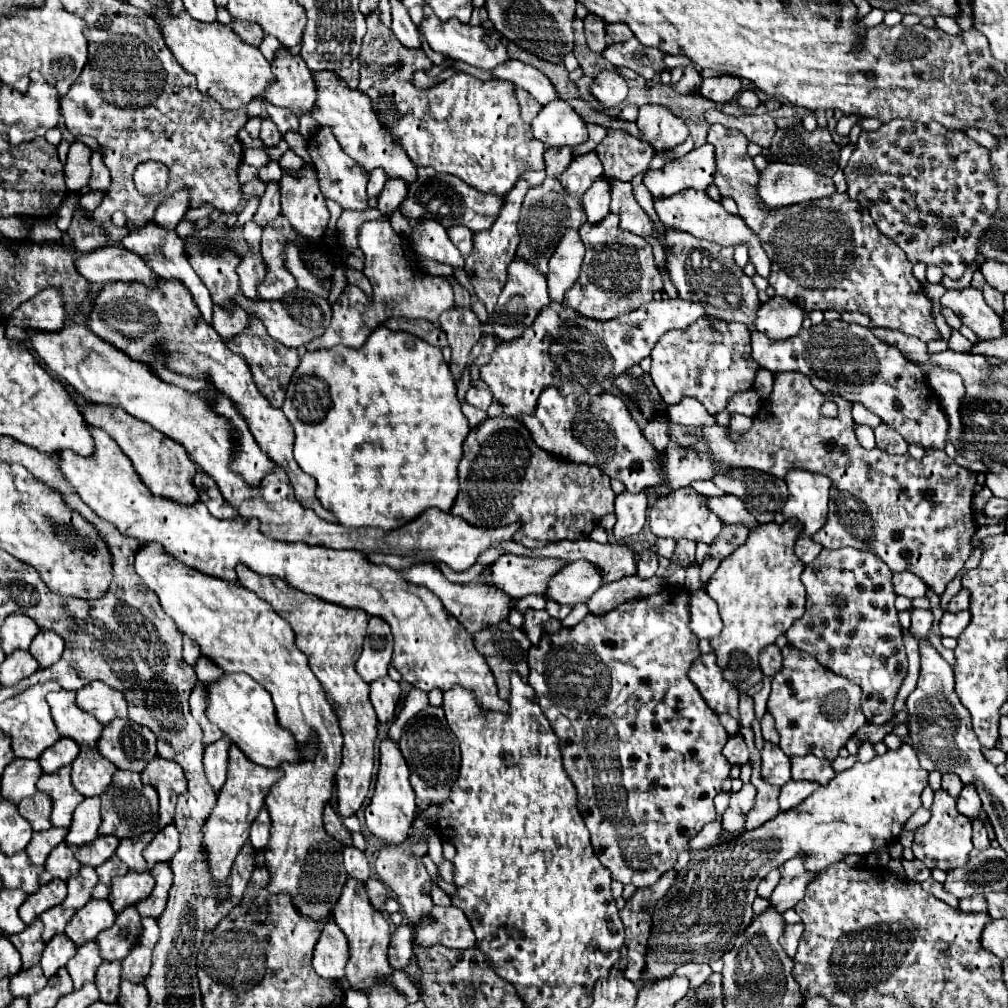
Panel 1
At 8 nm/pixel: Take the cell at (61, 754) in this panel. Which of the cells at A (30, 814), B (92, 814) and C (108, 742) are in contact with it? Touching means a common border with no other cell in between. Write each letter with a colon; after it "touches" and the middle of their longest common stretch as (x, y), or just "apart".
A: apart
B: apart
C: apart

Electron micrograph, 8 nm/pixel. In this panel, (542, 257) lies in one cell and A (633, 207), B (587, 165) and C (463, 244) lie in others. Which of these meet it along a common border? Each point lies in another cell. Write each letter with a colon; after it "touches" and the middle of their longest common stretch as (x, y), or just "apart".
A: apart
B: touches (567, 190)
C: apart

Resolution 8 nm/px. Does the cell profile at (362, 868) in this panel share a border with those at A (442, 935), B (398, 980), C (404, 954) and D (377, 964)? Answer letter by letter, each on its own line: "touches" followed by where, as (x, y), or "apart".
A: apart
B: apart
C: apart
D: touches (356, 879)

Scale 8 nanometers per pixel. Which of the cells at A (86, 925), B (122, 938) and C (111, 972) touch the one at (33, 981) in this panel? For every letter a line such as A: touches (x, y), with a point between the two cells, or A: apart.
A: apart
B: apart
C: apart

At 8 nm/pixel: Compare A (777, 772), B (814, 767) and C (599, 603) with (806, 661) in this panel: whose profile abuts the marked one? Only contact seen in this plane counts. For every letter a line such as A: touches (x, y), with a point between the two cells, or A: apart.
A: touches (784, 752)
B: touches (812, 754)
C: apart

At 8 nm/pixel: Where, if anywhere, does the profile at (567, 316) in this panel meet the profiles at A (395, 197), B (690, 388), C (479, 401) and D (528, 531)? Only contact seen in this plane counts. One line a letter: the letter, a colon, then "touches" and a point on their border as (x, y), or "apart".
A: apart
B: touches (675, 329)
C: touches (491, 394)
D: touches (511, 417)

